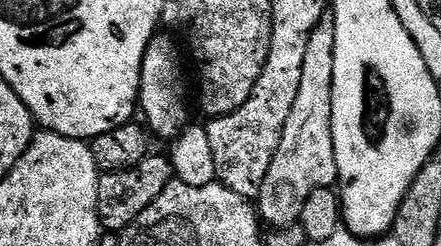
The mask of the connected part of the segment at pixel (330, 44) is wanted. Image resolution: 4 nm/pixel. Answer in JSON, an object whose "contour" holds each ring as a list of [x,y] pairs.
{"contour":[[[327,18],[312,30],[312,38],[308,38],[308,50],[304,54],[304,70],[300,70],[300,91],[296,94],[296,102],[292,105],[292,114],[288,114],[288,122],[284,126],[284,134],[280,138],[280,146],[272,158],[272,166],[268,166],[268,174],[264,178],[264,186],[260,186],[260,194],[256,197],[256,211],[263,221],[270,223],[271,229],[287,228],[299,223],[304,210],[304,202],[316,194],[321,188],[334,188],[338,183],[338,167],[336,166],[336,150],[332,138],[332,74],[336,70],[336,30],[333,19]]]}

